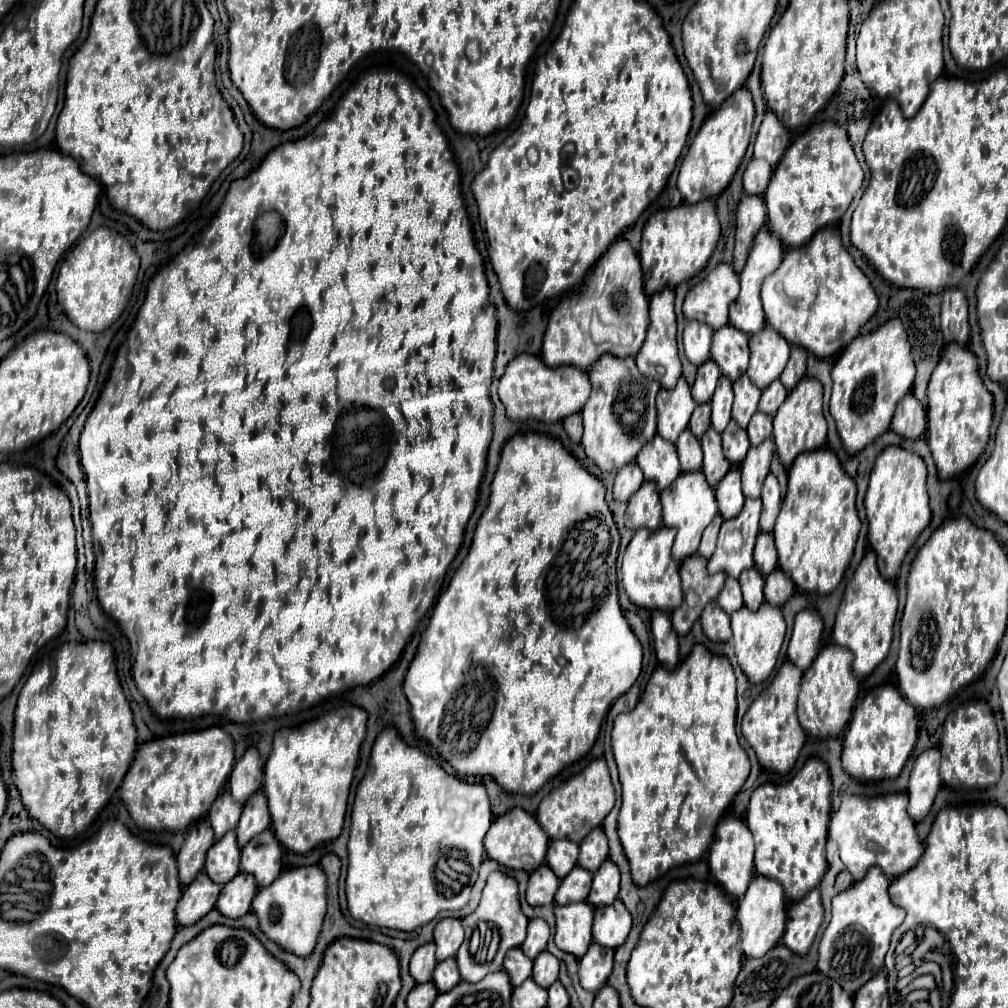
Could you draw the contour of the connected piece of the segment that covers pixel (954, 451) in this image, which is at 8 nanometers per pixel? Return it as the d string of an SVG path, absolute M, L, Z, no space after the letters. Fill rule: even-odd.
M952 344L952 348L944 348L928 382L928 432L926 432L930 450L938 468L938 476L942 480L964 472L976 462L976 458L982 454L986 446L990 424L992 424L992 394L986 390L980 378L978 360L974 352L970 348L960 348L960 344Z

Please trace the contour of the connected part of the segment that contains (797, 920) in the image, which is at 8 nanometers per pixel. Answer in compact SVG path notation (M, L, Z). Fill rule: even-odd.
M814 888L798 902L792 902L788 908L786 932L782 936L784 946L792 948L796 954L806 954L816 938L816 932L822 924L824 908L820 900L820 890Z

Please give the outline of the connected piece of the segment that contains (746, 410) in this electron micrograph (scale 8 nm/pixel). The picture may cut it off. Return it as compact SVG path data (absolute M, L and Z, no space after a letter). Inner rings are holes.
M740 376L734 382L734 410L732 410L732 418L746 428L752 414L758 408L758 400L760 400L760 390L748 380L748 376Z

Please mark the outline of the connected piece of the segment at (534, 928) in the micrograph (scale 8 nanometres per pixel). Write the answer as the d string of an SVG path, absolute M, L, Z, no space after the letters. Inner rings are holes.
M542 918L530 920L530 922L528 922L528 936L526 936L524 944L522 944L522 952L524 952L528 958L534 960L542 950L546 950L548 936L550 936L548 924L546 924Z

